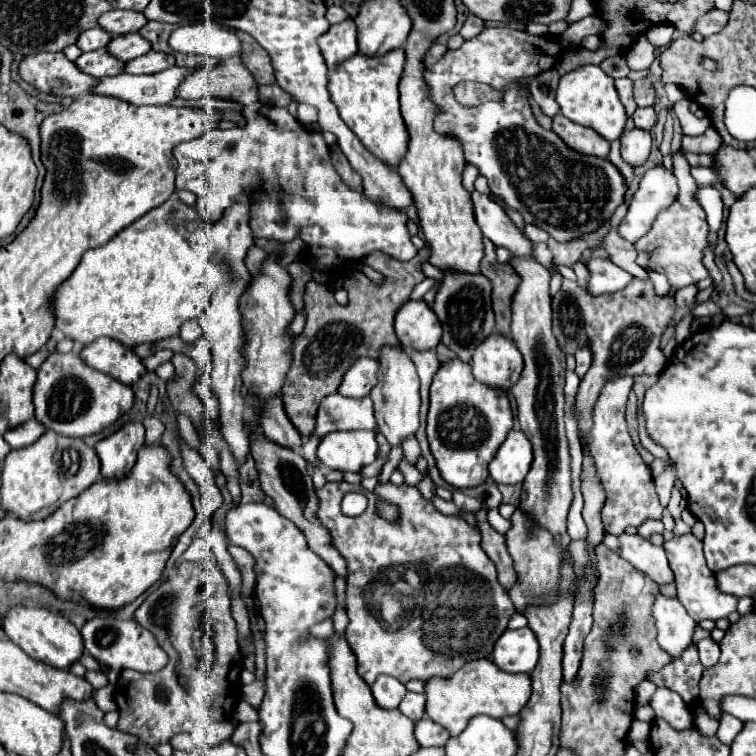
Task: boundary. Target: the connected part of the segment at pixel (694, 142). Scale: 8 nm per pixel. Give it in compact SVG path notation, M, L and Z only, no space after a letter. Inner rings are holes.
M713 126L699 136L683 135L681 140L681 148L694 153L713 153L721 144L722 138Z

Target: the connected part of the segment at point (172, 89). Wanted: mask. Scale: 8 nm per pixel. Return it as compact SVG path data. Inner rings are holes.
M170 67L154 75L128 75L102 77L92 93L124 99L132 105L168 105L178 95L178 85L186 73L194 73L188 67Z

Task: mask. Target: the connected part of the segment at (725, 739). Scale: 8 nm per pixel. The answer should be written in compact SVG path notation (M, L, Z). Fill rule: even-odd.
M722 713L722 717L720 717L720 727L718 727L716 737L718 737L722 743L730 745L732 739L738 735L740 729L742 729L742 721L738 721L736 717L732 717L732 715L728 715L728 713Z

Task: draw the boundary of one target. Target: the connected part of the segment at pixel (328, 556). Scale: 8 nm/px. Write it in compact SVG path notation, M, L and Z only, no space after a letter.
M252 431L250 433L250 451L256 459L256 465L258 465L258 471L260 471L260 483L262 483L262 489L268 497L274 499L274 507L276 511L286 517L288 521L292 521L306 537L308 541L308 547L320 555L332 569L338 577L346 579L346 559L338 553L338 549L334 549L334 543L330 541L330 533L326 533L326 527L322 525L322 521L318 521L318 495L316 495L316 489L314 489L314 483L312 483L312 475L310 475L310 469L308 469L308 463L306 459L292 451L292 449L282 449L274 443L270 443L260 431Z

